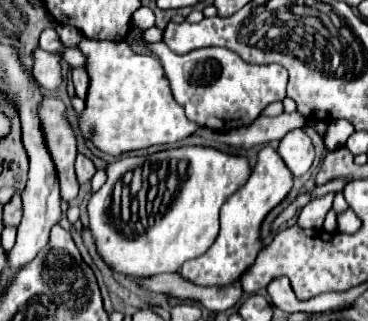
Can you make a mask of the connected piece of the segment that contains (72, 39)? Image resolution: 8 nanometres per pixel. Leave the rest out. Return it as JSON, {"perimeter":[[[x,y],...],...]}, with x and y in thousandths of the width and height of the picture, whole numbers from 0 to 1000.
{"perimeter":[[[152,78],[152,90],[163,103],[163,121],[185,146],[207,146],[207,128],[217,128],[217,115],[223,115],[223,103],[212,103],[212,90],[185,84],[185,78]]]}

